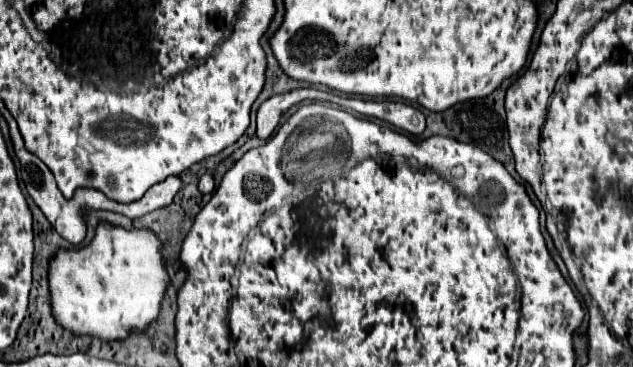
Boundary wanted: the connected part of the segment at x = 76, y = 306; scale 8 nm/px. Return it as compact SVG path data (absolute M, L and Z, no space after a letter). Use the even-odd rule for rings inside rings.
M100 224L94 240L88 246L80 250L58 250L58 254L50 260L48 276L56 322L78 336L90 334L108 342L124 338L132 328L148 328L148 324L158 318L160 300L168 286L168 274L164 270L160 246L160 240L150 230L124 230Z

